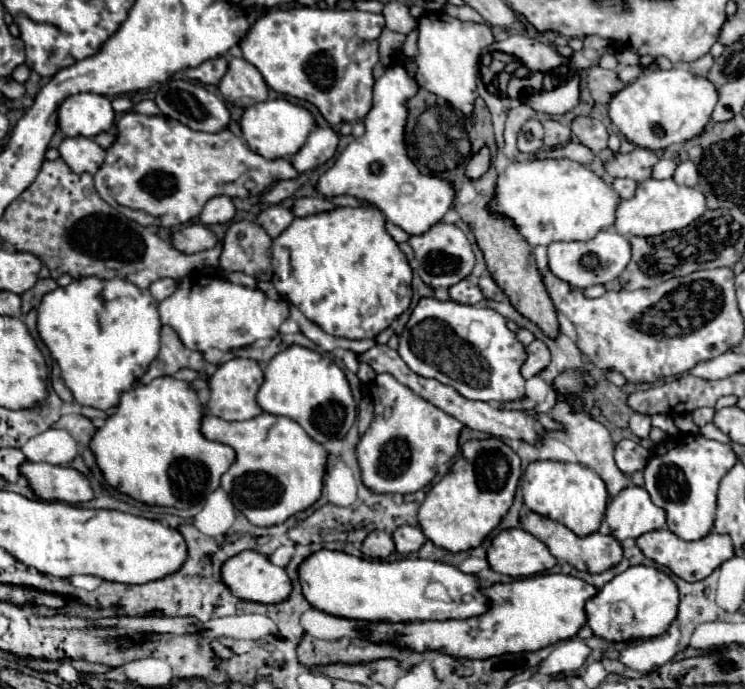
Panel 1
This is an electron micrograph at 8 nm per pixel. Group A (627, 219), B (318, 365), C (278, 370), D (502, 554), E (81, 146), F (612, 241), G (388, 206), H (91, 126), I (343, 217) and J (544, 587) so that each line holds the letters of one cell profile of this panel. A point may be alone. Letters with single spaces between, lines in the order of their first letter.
A
B C
D
E
F
G
H
I
J

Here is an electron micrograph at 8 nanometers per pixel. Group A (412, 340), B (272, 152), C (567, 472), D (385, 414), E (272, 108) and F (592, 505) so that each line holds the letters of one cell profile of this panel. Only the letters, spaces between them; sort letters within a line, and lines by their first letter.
A
B E
C F
D

